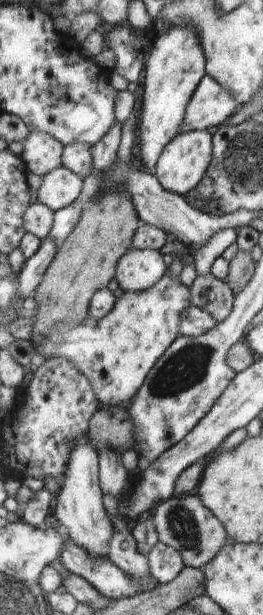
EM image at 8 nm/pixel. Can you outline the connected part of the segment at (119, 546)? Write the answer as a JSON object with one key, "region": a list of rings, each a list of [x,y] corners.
{"region":[[[127,529],[113,531],[108,542],[106,558],[128,575],[138,579],[153,579],[150,576],[147,554],[137,552],[132,531]]]}

